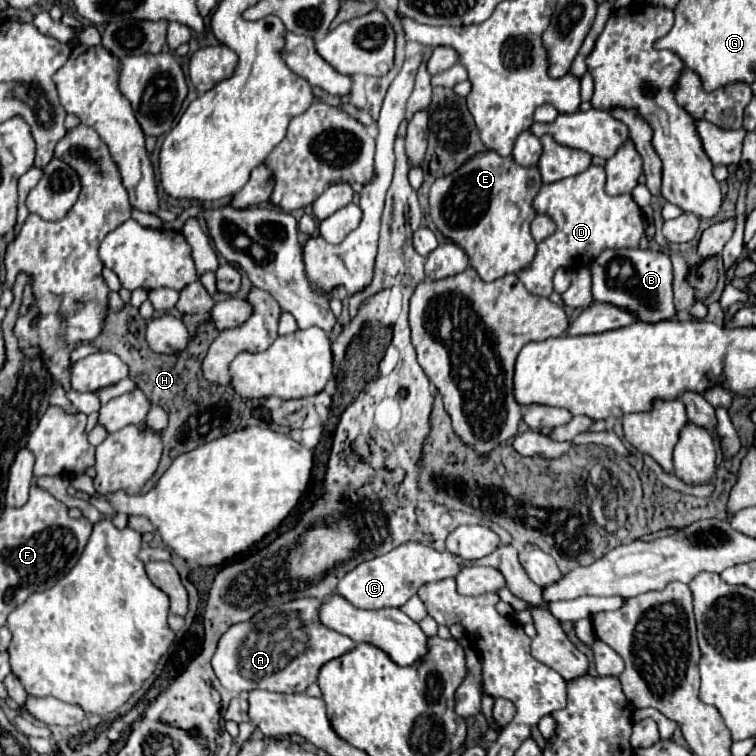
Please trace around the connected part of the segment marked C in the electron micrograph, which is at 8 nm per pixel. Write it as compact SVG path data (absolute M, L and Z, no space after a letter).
M404 543L382 557L374 557L370 561L360 563L352 571L348 571L336 585L336 593L346 597L358 609L388 609L402 607L424 583L440 581L446 577L454 577L460 571L458 563L450 553L438 553L432 547L420 543Z

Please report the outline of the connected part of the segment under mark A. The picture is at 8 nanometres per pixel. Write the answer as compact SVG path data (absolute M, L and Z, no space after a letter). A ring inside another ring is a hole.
M300 597L270 609L258 611L250 621L232 625L218 641L212 657L212 669L220 683L236 693L266 689L274 693L304 693L318 681L322 665L346 655L358 643L350 637L328 629L318 617L322 601Z

